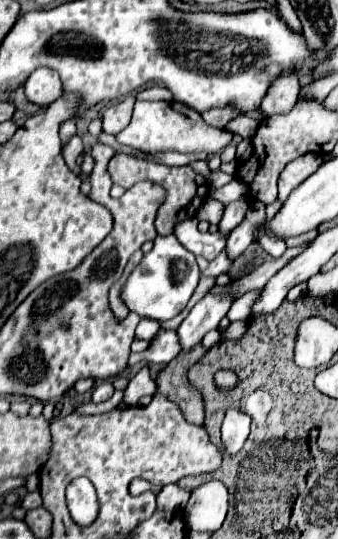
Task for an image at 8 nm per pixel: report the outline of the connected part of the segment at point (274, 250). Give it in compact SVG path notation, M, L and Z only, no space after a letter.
M257 227L257 231L255 231L255 241L259 241L261 243L261 247L271 255L271 257L281 257L285 251L287 251L287 245L285 245L285 241L281 241L281 239L271 239L269 235L265 235L263 233L263 227Z

